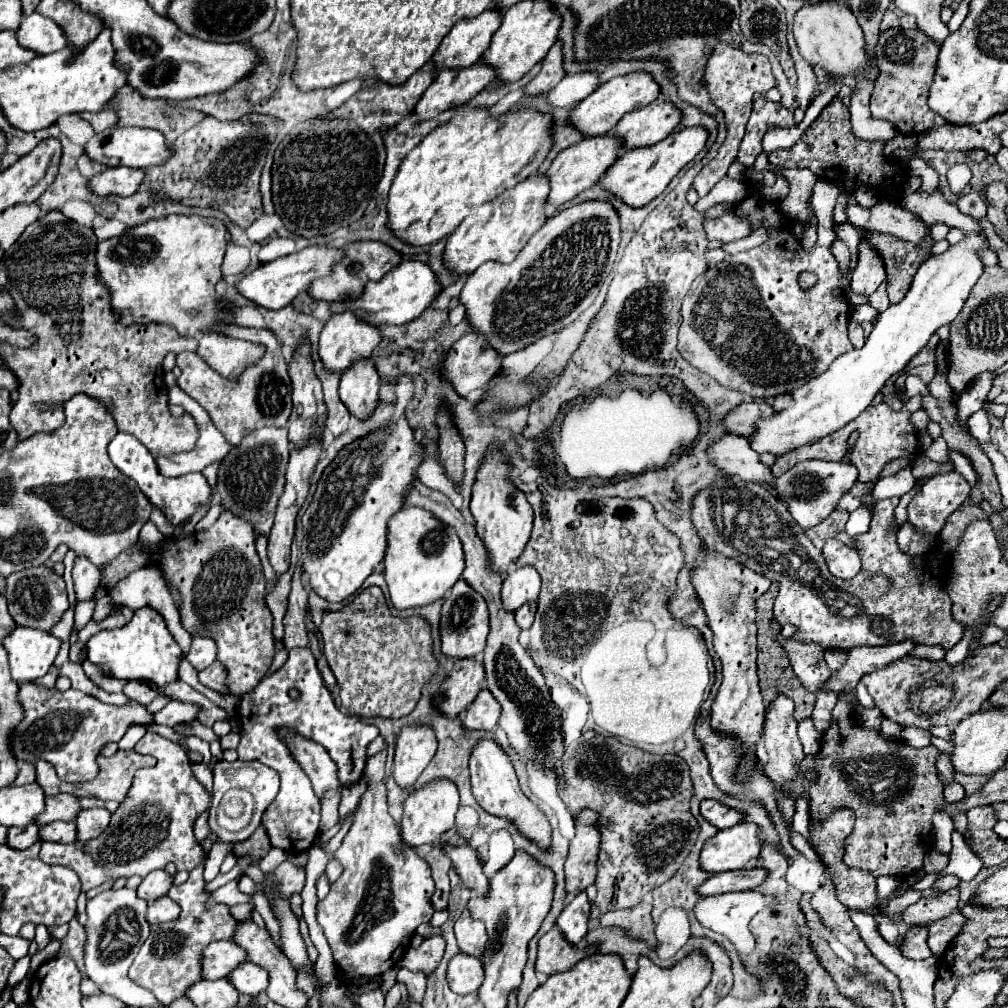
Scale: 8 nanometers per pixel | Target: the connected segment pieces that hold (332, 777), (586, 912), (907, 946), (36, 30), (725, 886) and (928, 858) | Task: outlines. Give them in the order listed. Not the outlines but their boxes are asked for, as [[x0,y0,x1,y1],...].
[[288,736,340,798],[556,892,590,944],[902,928,932,960],[16,12,68,54],[698,868,768,896],[924,850,948,874]]

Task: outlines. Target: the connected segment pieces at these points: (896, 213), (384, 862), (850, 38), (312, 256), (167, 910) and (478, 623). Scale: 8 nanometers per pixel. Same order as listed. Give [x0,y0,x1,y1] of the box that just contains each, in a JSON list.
[[844,192,926,242],[318,750,436,984],[794,2,880,92],[236,244,344,310],[148,896,182,924],[440,578,488,658]]

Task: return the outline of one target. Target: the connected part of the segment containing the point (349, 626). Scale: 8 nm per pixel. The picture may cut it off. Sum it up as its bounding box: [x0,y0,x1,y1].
[320,586,440,716]

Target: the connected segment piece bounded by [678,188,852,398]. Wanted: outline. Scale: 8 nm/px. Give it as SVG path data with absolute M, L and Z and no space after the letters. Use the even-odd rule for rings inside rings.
M748 188L748 196L736 206L736 210L750 216L752 228L772 228L770 240L744 252L746 264L736 264L736 256L730 256L696 278L696 290L690 290L682 302L678 350L692 366L708 372L718 384L756 398L768 398L796 390L810 378L820 376L840 354L852 350L846 328L846 312L850 310L850 304L846 304L846 294L840 288L832 252L820 246L814 246L812 252L806 252L792 236L790 228L786 226L788 220L780 214L776 202L766 202L760 194ZM802 272L812 272L818 276L818 282L806 291L801 289L798 282Z

